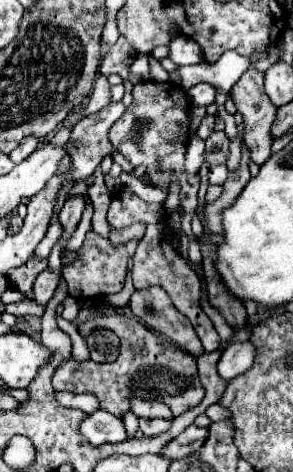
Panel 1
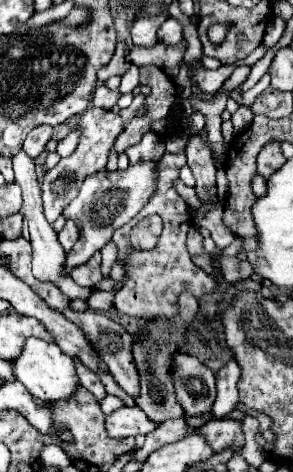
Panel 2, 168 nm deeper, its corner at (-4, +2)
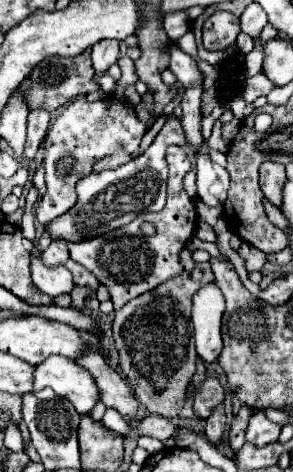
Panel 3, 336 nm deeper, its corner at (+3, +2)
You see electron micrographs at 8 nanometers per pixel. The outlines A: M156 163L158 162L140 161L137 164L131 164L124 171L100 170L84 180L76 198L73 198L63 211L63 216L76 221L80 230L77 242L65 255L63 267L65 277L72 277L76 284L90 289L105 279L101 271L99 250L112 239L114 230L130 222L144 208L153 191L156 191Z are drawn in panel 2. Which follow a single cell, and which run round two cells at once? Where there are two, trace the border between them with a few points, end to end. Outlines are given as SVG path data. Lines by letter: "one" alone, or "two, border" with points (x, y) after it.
A: two, border (98, 252), (76, 267), (71, 272), (71, 276)

